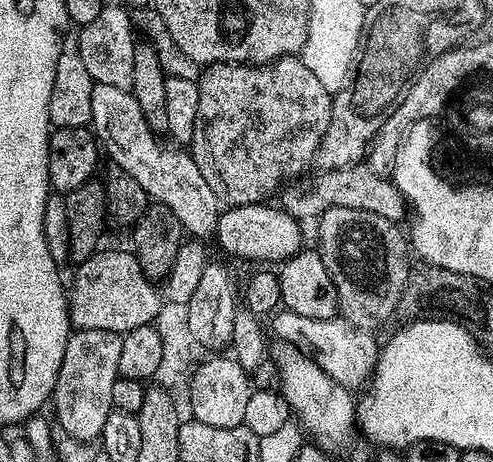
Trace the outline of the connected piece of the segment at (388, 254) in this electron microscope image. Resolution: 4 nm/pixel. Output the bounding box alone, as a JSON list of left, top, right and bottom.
[315,208,411,330]

